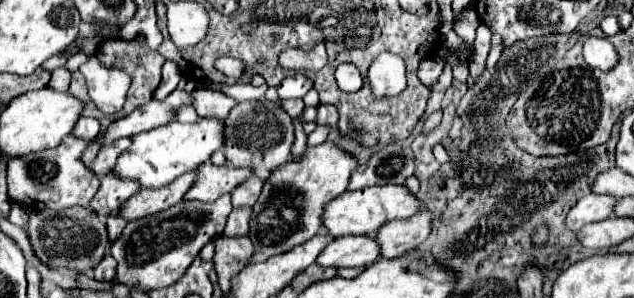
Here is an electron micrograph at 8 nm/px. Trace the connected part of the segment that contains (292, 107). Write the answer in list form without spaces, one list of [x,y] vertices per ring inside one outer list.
[[[295,98],[295,100],[281,100],[281,106],[283,106],[285,112],[289,112],[291,118],[295,118],[295,116],[299,116],[303,112],[305,104],[303,104],[301,98]]]

